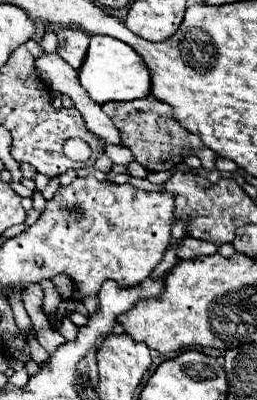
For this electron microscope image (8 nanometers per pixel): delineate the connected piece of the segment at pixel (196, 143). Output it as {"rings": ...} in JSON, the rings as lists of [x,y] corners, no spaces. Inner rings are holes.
{"rings":[[[152,94],[146,98],[130,100],[130,102],[106,102],[106,104],[102,104],[102,110],[112,118],[114,126],[120,130],[122,144],[132,150],[134,160],[140,162],[150,172],[170,170],[174,164],[176,166],[182,164],[188,156],[198,156],[206,170],[214,170],[214,164],[218,158],[216,152],[212,152],[210,148],[204,148],[196,134],[186,132],[186,128],[182,128],[174,120],[172,108],[168,104],[162,104]],[[198,150],[200,150],[200,154],[198,154]]]}

